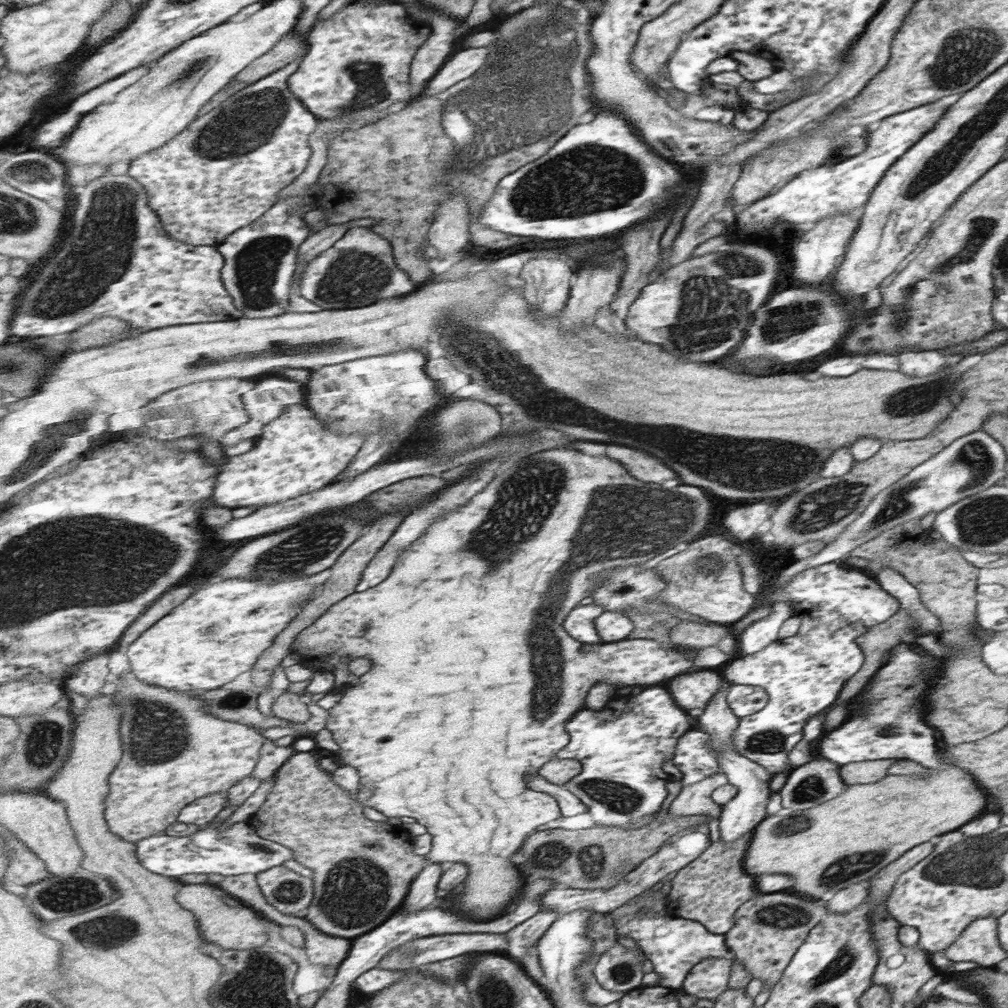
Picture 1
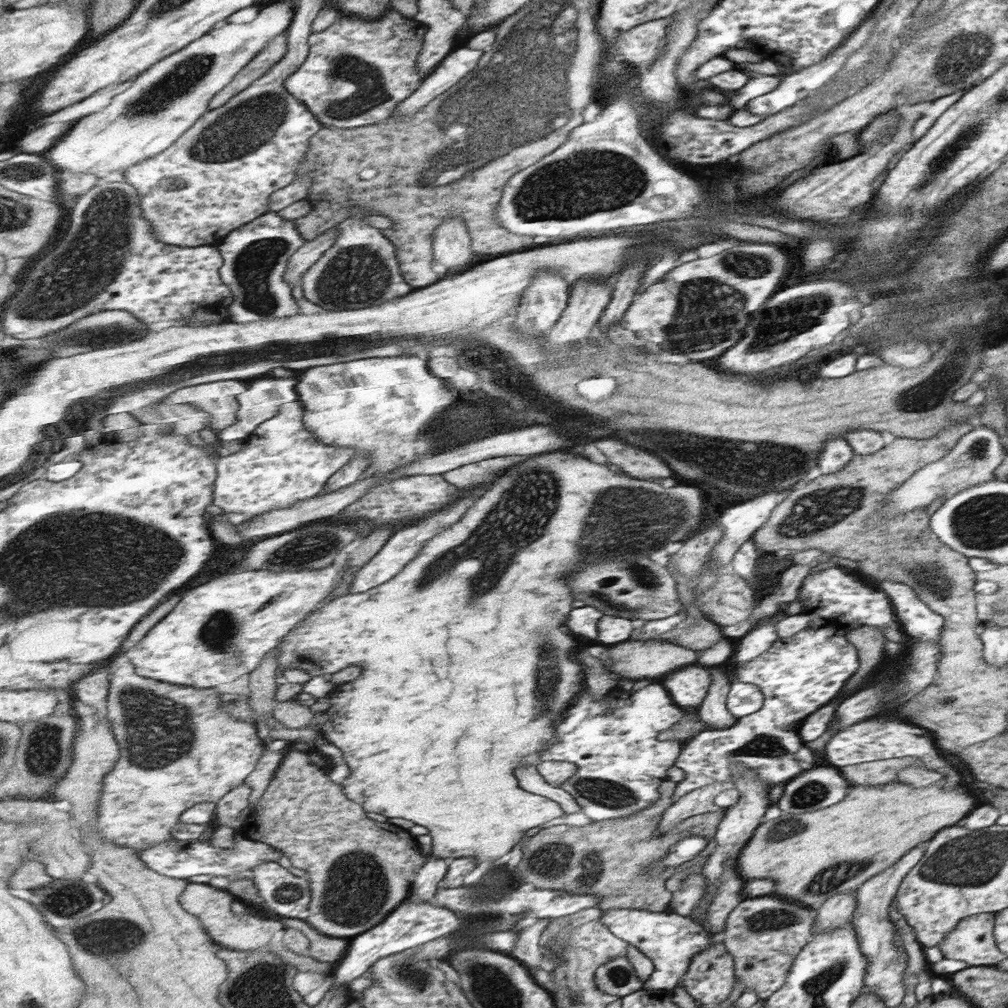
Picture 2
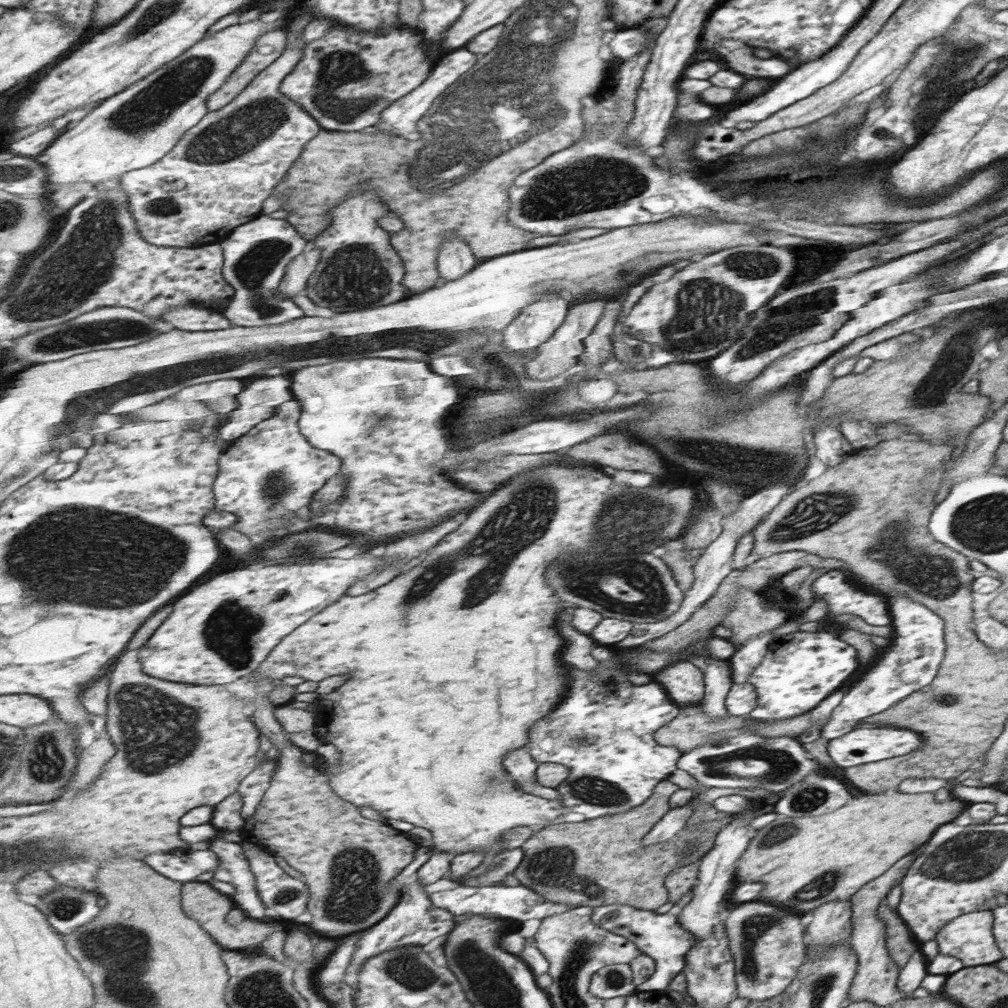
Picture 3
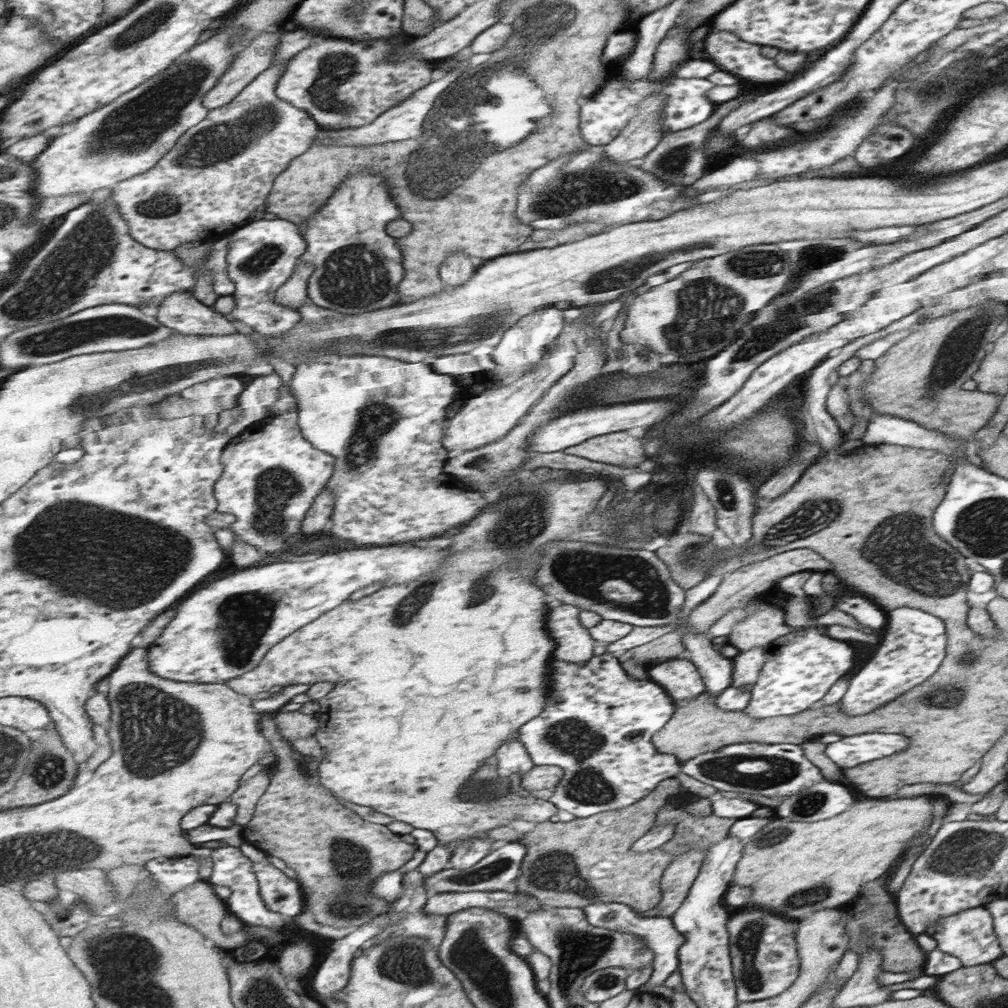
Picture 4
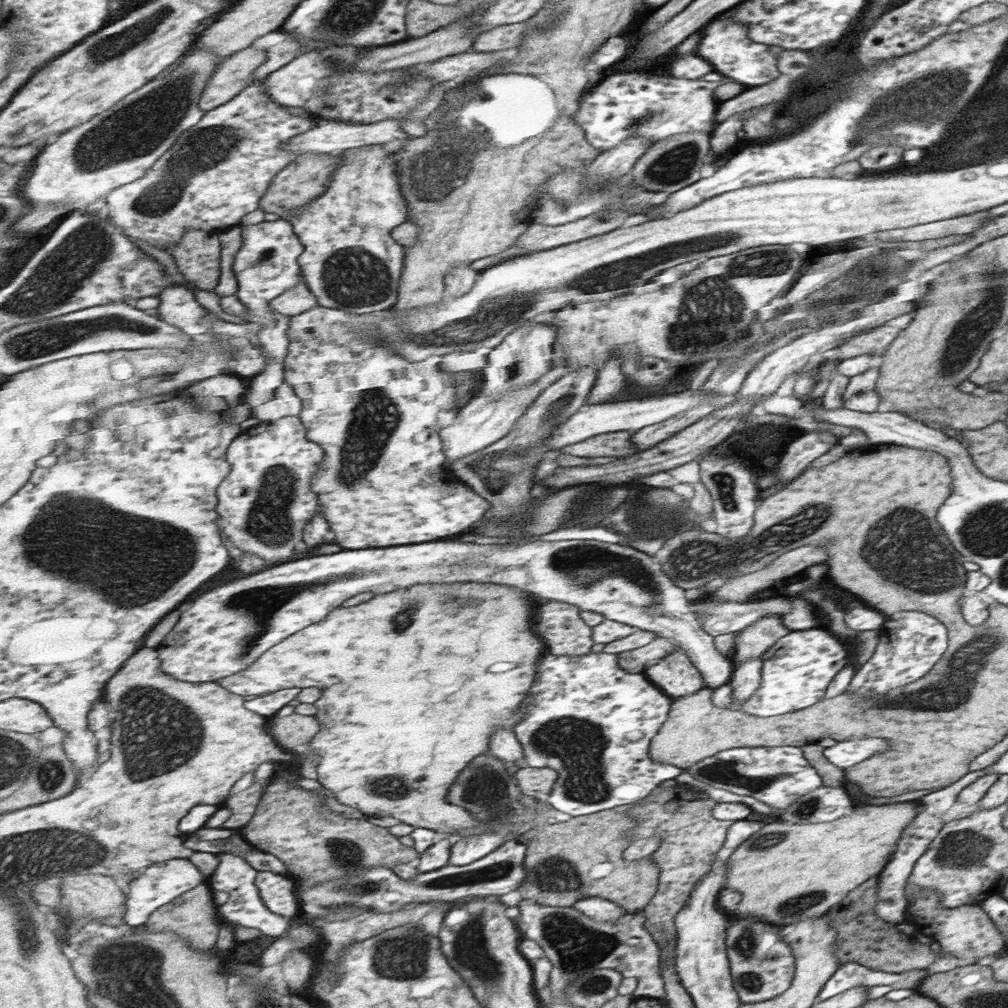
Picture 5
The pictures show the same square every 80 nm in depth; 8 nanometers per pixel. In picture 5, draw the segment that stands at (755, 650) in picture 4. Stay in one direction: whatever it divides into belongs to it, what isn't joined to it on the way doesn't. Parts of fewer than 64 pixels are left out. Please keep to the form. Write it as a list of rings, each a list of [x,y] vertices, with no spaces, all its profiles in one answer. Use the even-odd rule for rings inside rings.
[[[751,657],[732,669],[728,683],[732,688],[733,702],[730,704],[729,709],[740,710],[744,702],[756,693],[757,688],[760,686],[761,667],[761,658]]]

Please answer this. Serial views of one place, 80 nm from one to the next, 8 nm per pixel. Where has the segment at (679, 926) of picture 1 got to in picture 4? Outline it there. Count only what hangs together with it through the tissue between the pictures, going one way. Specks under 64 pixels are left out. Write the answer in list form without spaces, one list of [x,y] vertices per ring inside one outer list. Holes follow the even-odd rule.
[[[617,902],[592,903],[581,907],[581,910],[584,910],[588,923],[592,924],[592,926],[636,935],[644,942],[644,946],[651,950],[651,953],[653,953],[653,971],[648,980],[636,988],[636,992],[641,993],[642,990],[646,990],[650,988],[650,986],[661,986],[665,978],[667,978],[673,970],[678,968],[677,950],[683,944],[684,936],[680,935],[675,928],[673,928],[670,918],[659,918],[659,916],[645,918],[645,916],[641,916],[640,913],[633,912],[631,908],[625,906],[625,903]]]

